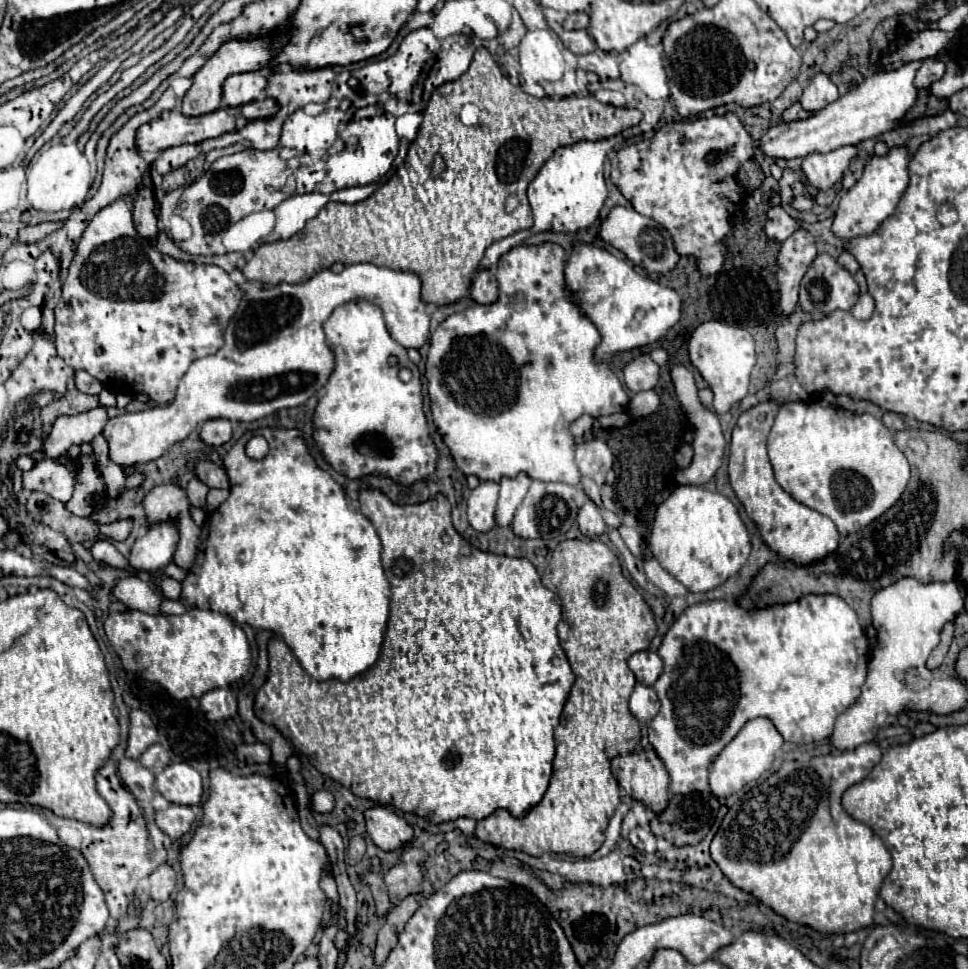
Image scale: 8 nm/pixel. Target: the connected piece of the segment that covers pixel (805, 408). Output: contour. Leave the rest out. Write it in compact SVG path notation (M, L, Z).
M786 402L782 404L778 416L776 416L776 422L770 430L770 436L768 436L768 456L770 456L770 462L772 462L772 468L774 468L774 476L778 480L778 484L794 498L798 500L800 504L828 516L838 532L842 534L850 534L850 532L858 532L862 528L866 528L872 520L876 520L878 516L882 516L900 496L902 492L906 490L906 484L910 480L910 464L906 460L906 456L900 452L900 448L896 446L894 442L894 434L882 424L882 420L870 416L870 414L854 414L854 412L848 412L844 408L838 408L838 406L820 406L820 404L812 404L812 402Z

